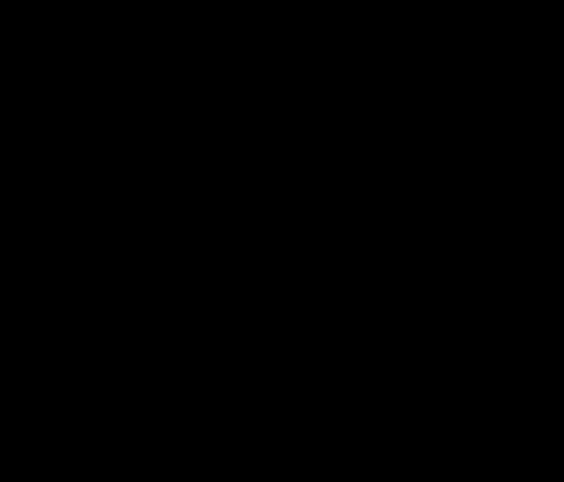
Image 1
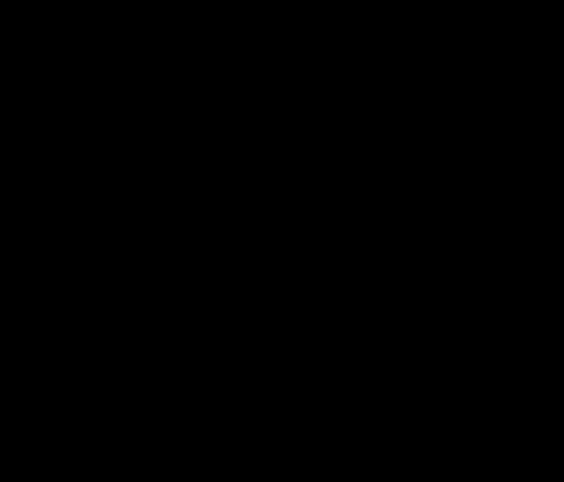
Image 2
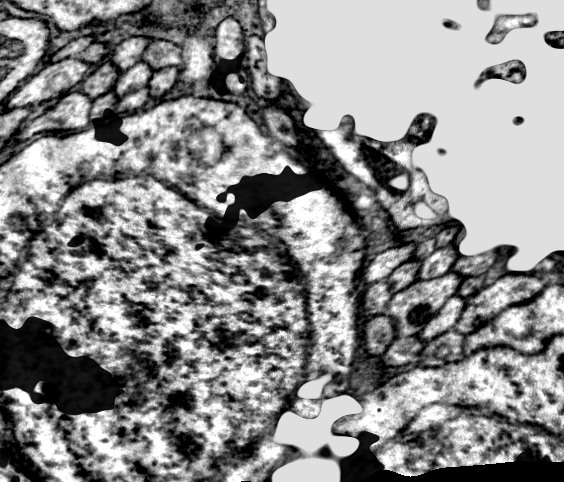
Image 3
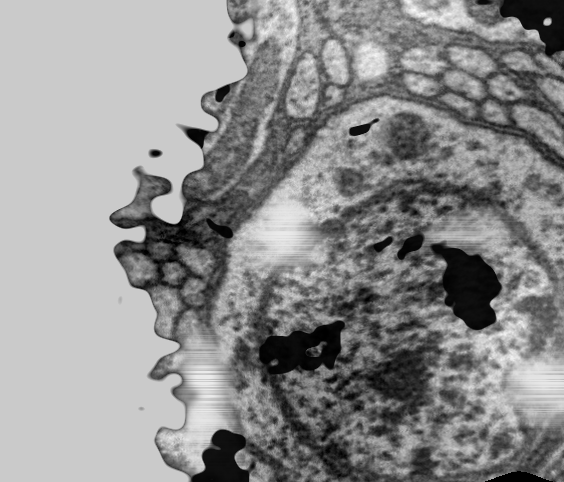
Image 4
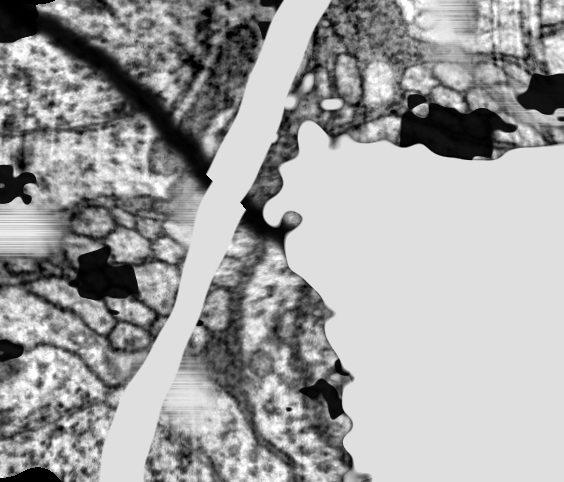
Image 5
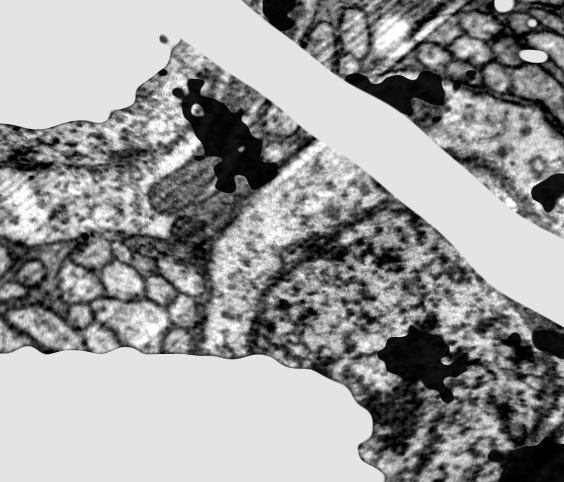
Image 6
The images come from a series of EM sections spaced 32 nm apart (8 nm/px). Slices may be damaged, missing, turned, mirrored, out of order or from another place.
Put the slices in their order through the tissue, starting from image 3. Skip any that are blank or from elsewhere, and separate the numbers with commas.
3, 6, 5, 4

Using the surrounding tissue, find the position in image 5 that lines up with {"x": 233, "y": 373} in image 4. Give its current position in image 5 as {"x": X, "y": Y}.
{"x": 259, "y": 356}

